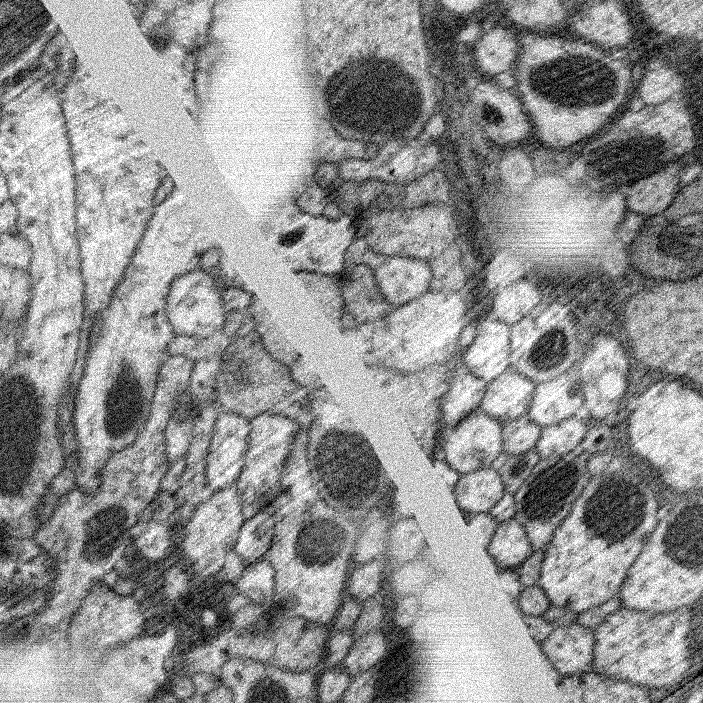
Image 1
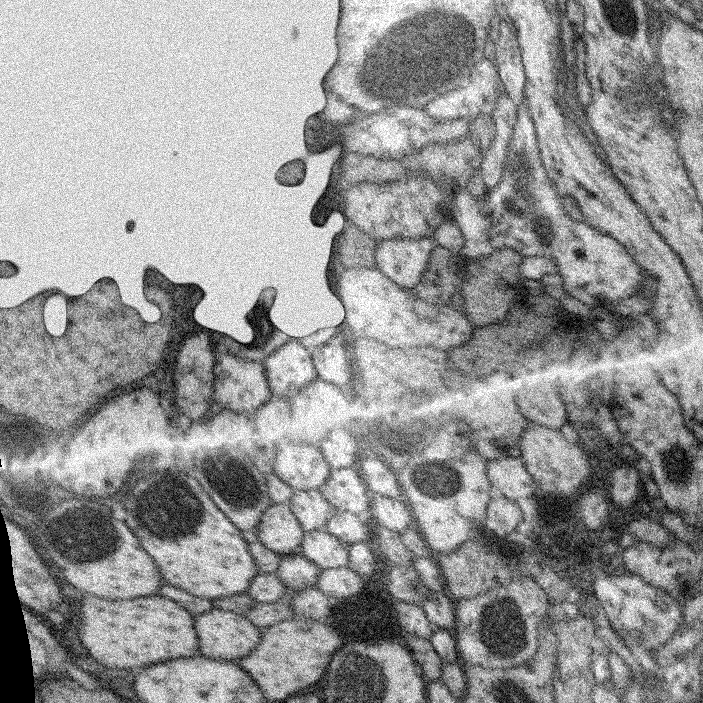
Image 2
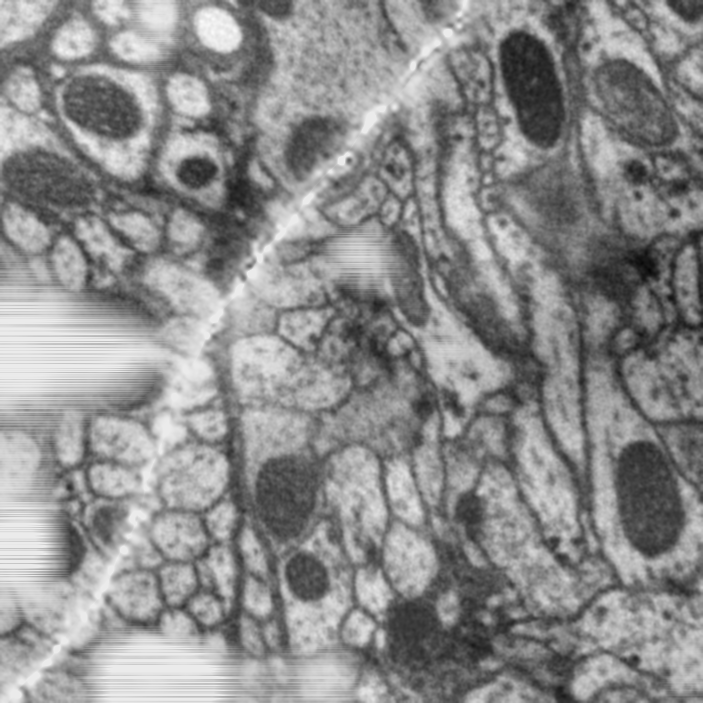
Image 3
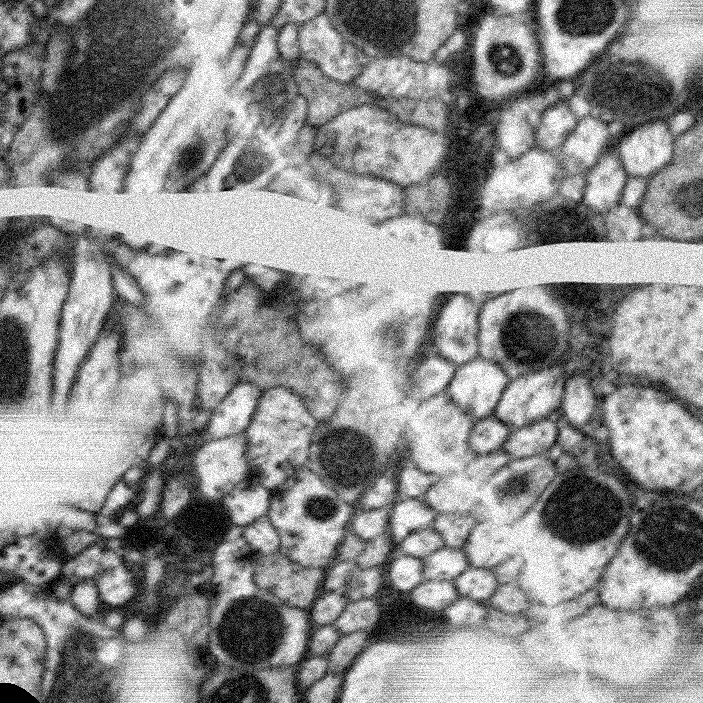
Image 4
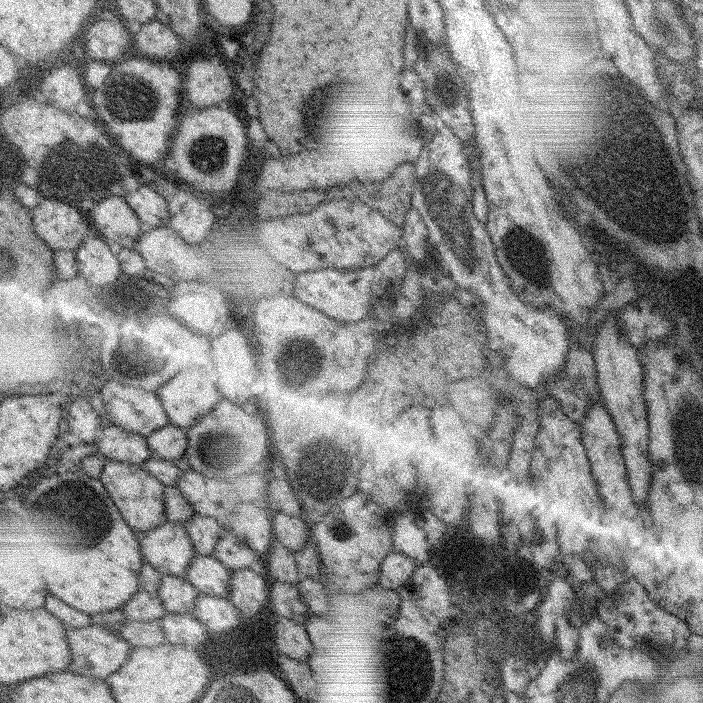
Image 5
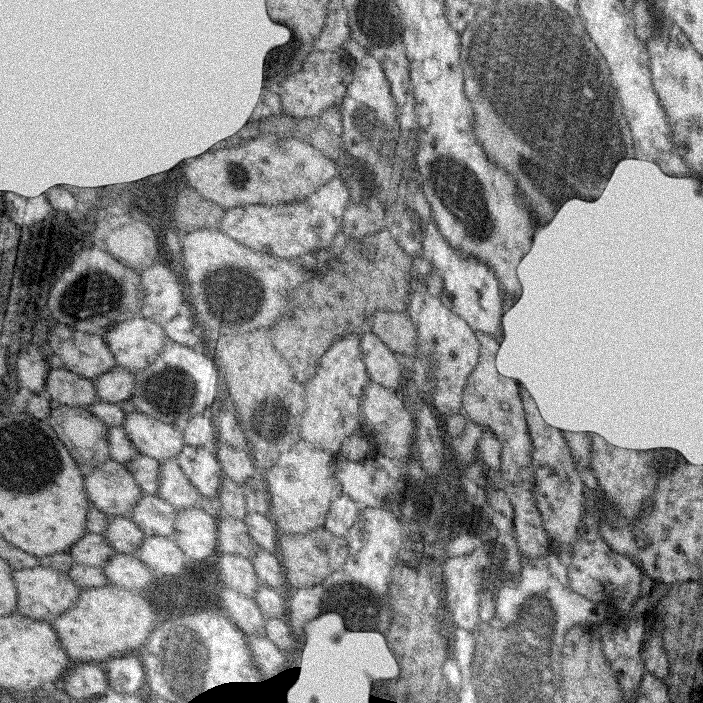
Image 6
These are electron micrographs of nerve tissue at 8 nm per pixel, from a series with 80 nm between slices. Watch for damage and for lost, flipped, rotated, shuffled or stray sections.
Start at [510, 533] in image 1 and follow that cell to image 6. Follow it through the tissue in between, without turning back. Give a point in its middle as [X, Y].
[110, 488]

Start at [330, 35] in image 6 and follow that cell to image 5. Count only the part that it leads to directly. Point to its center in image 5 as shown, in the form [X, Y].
[410, 103]

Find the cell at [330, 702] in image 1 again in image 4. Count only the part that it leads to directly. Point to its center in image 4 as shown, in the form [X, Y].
[327, 609]

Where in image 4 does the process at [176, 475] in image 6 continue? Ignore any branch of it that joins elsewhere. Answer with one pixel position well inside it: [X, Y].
[419, 545]

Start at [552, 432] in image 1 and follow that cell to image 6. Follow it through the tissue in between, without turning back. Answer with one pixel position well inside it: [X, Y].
[67, 389]

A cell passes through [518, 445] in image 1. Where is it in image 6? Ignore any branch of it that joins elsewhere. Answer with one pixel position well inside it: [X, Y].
[115, 387]

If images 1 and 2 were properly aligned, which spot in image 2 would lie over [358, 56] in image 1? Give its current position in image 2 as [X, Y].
[436, 4]

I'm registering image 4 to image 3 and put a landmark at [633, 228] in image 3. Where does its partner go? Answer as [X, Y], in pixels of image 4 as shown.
[56, 57]

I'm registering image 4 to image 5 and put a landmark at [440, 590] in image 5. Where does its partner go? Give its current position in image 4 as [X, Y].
[221, 552]

